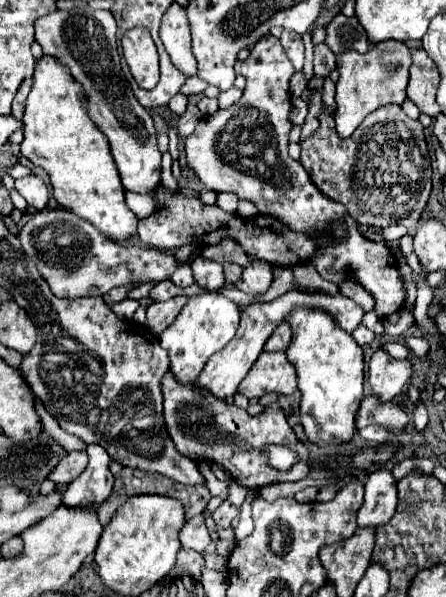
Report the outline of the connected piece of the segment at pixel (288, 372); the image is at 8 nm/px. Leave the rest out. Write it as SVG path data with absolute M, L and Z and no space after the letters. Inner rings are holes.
M264 351L260 353L258 361L252 365L244 381L240 383L238 391L244 397L256 401L264 393L270 393L270 391L290 395L296 391L296 387L298 387L296 369L288 361L286 353L284 351L276 351L276 353Z

